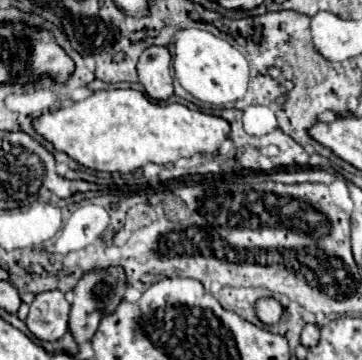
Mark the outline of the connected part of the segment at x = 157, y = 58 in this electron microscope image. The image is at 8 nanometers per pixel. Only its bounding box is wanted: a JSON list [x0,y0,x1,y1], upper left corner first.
[137,46,173,102]

